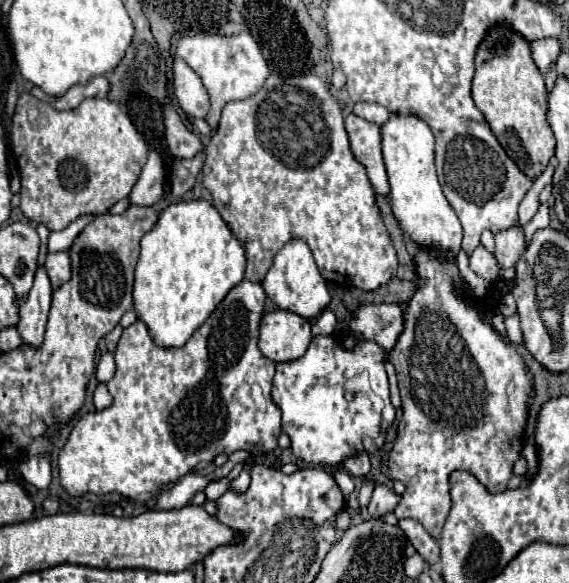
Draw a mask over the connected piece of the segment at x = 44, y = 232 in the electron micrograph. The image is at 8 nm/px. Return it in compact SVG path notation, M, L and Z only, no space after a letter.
M40 224L40 226L38 226L38 234L41 244L37 266L43 267L48 254L48 236L50 236L50 230L48 230L44 224Z

